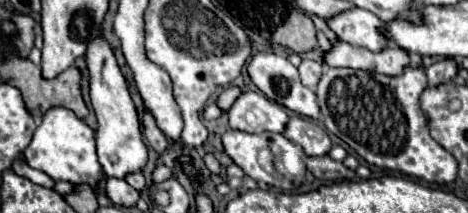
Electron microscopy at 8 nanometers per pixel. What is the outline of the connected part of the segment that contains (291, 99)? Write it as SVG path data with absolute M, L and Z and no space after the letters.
M259 52L251 58L251 62L247 64L247 70L249 70L249 76L253 80L253 84L273 102L301 114L301 116L307 116L307 118L313 118L317 120L319 118L319 106L317 106L317 100L315 100L315 94L313 90L305 88L299 80L299 72L297 68L283 56L279 54L273 54L273 52Z

